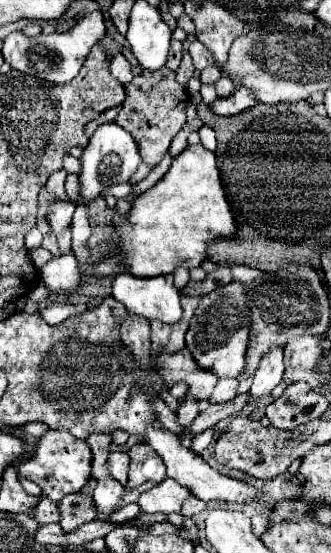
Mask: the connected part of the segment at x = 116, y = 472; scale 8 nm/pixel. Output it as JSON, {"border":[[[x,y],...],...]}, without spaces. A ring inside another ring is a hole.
{"border":[[[113,452],[109,456],[109,468],[115,480],[127,484],[127,468],[129,468],[129,454],[127,452]]]}

